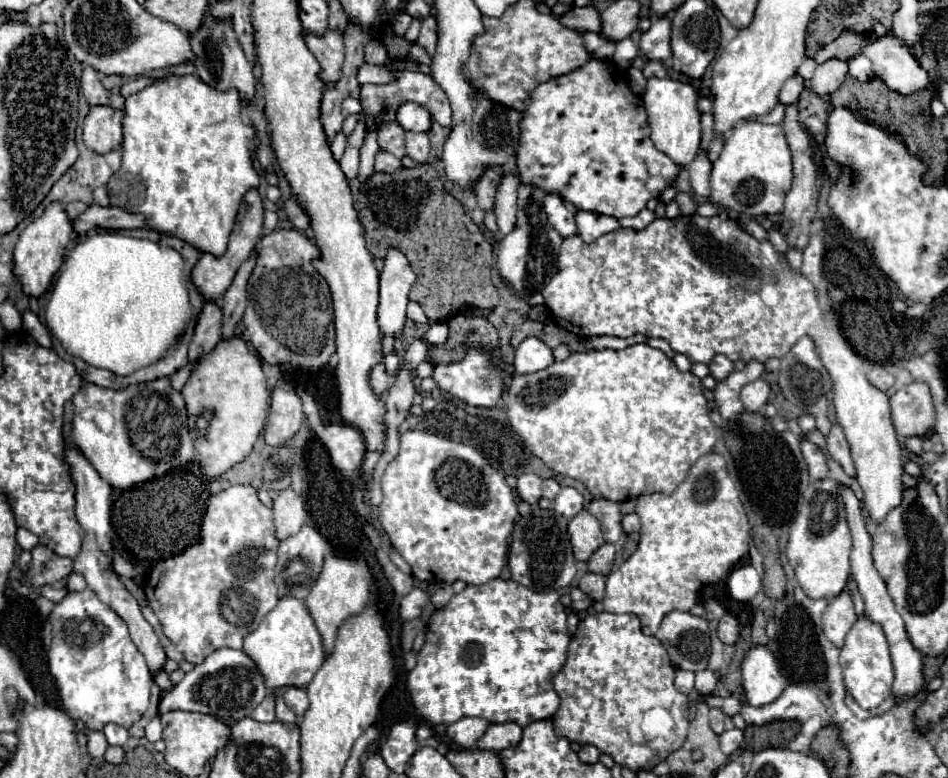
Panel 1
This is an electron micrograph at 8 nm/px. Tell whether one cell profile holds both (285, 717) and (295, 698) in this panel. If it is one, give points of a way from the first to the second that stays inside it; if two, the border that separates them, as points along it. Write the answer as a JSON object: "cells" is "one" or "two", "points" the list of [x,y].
{"cells":"two","points":[[281,694],[284,698],[284,701],[286,702],[286,705],[289,707],[289,710],[292,710],[295,713],[295,716],[297,716],[298,721]]}

